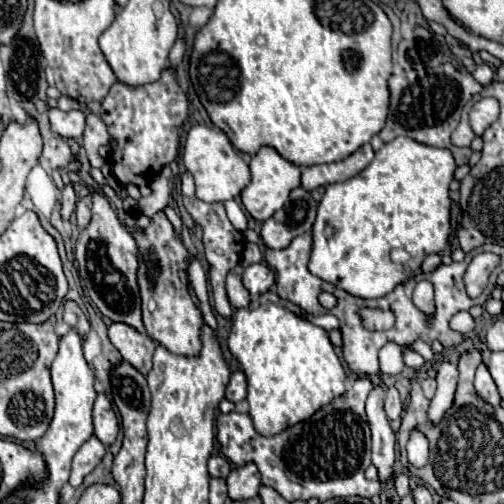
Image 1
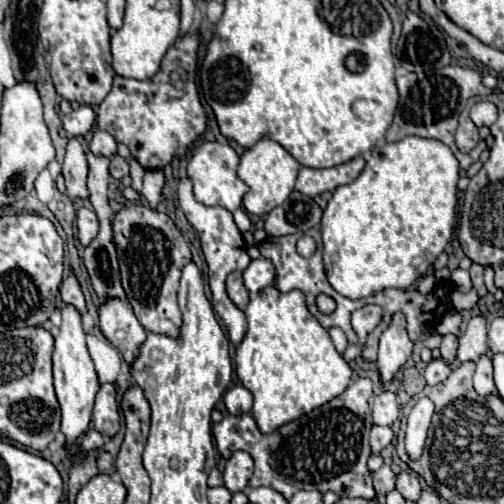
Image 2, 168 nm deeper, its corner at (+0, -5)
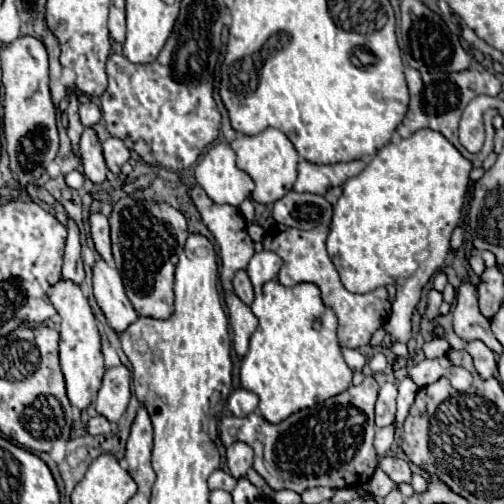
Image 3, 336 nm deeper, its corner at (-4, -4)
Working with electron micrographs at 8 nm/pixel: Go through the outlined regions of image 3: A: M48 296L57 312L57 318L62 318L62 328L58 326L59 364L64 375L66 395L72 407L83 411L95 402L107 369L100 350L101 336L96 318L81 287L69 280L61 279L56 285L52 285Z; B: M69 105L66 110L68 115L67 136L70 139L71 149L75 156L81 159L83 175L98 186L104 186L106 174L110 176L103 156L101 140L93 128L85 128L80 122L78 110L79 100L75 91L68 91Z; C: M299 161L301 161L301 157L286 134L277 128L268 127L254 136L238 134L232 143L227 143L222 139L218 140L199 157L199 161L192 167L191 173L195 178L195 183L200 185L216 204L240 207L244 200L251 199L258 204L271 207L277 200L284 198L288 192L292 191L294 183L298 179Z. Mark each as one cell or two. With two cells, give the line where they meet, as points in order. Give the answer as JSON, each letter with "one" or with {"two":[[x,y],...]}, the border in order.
{"A":"one","B":{"two":[[85,128],[79,138],[78,148],[80,157]]},"C":{"two":[[230,143],[236,157],[235,165],[253,182],[251,198]]}}

